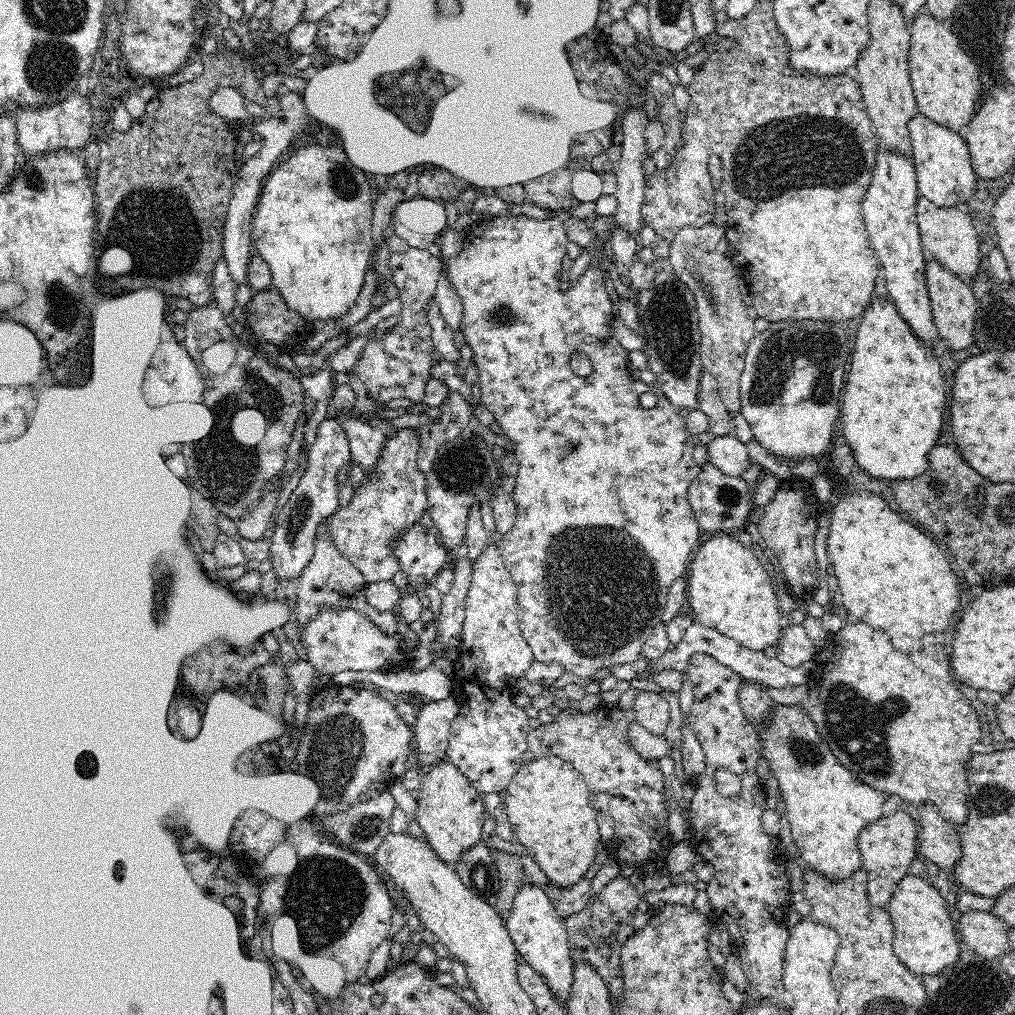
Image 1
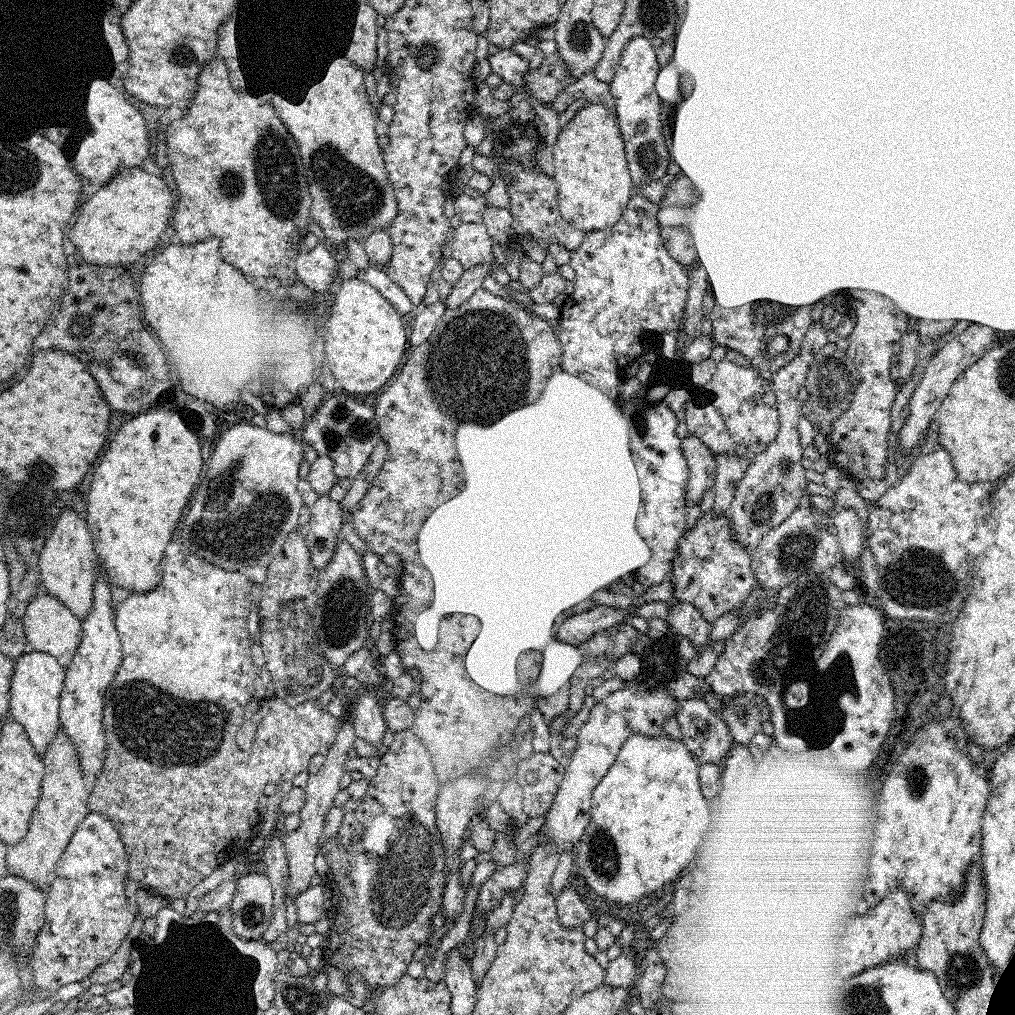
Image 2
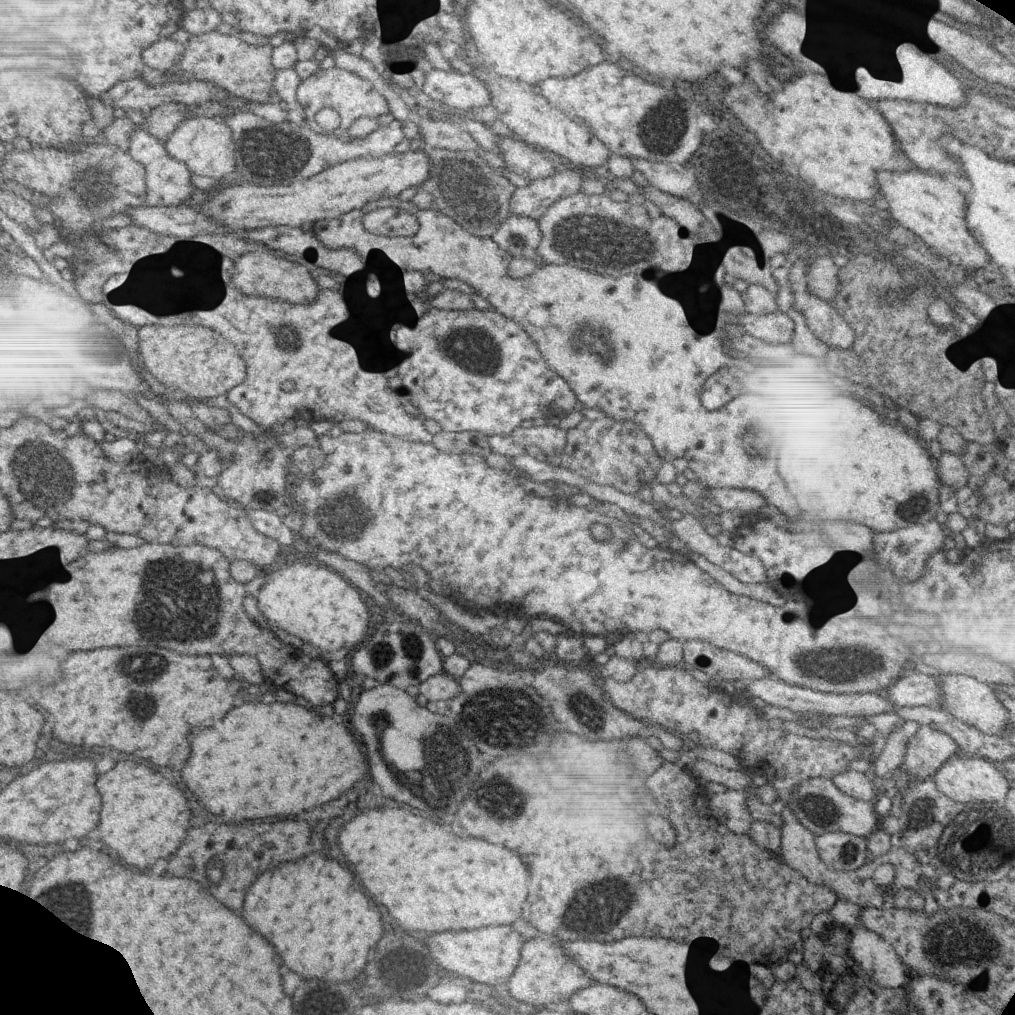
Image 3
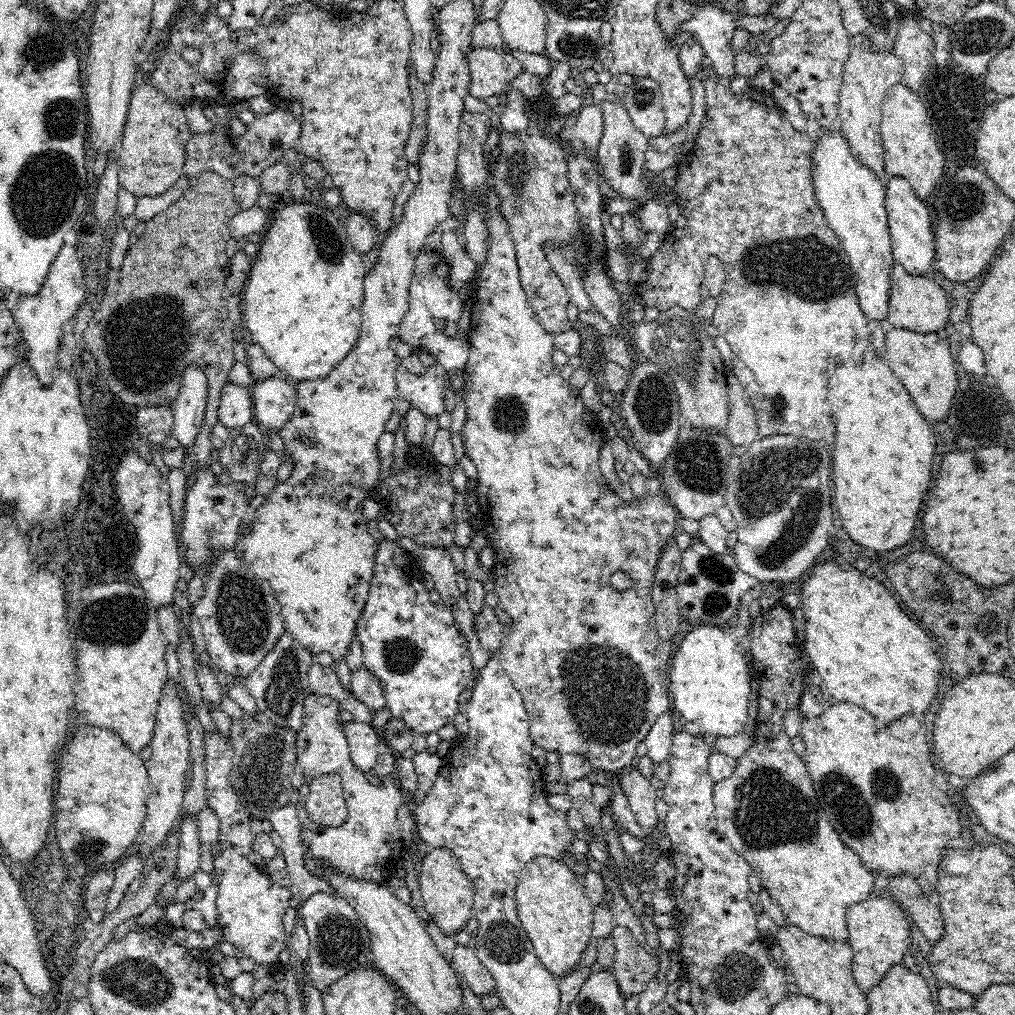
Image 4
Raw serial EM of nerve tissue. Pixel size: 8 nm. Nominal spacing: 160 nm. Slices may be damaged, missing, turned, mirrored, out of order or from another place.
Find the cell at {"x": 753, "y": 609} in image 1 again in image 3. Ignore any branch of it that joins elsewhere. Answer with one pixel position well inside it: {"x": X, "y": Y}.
{"x": 326, "y": 611}

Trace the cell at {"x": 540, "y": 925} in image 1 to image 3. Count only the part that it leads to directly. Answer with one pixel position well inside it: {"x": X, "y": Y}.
{"x": 313, "y": 362}

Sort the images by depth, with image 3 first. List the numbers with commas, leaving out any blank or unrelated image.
3, 4, 2, 1

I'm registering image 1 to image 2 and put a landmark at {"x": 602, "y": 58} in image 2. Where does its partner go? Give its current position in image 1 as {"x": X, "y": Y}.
{"x": 572, "y": 923}

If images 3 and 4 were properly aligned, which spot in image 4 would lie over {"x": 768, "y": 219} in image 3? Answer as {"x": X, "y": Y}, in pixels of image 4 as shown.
{"x": 136, "y": 481}

